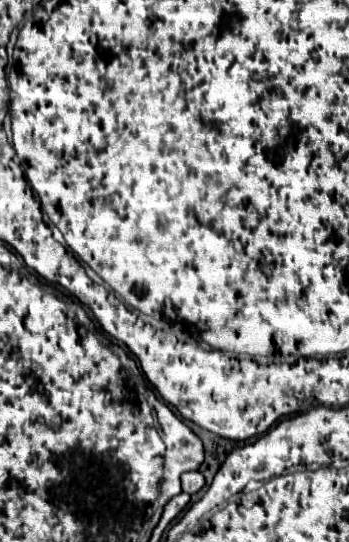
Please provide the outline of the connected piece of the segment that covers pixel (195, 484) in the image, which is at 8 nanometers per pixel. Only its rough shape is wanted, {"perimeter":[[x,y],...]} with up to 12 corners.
{"perimeter":[[200,472],[182,474],[182,490],[196,494],[204,486]]}

